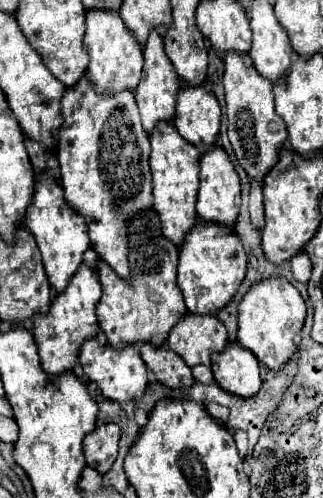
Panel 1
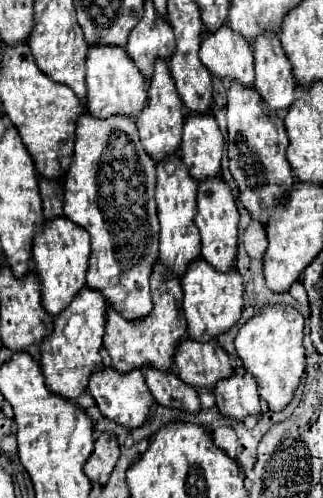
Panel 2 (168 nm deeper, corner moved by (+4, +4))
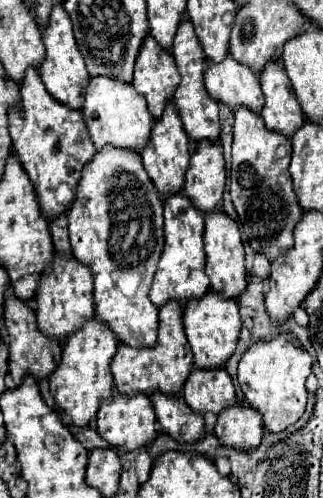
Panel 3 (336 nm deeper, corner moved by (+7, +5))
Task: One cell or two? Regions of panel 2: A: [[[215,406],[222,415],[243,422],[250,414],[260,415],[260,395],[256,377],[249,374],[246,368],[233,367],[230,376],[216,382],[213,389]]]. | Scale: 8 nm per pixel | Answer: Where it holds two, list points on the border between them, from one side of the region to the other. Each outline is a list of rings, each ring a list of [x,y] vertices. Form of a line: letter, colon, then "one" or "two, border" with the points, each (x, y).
A: one

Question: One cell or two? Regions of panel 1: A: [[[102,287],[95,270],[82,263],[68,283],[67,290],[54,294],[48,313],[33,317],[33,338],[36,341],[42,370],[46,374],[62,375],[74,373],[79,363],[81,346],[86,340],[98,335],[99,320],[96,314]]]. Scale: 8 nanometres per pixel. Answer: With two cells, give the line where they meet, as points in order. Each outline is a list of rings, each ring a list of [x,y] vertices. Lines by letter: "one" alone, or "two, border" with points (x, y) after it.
A: one

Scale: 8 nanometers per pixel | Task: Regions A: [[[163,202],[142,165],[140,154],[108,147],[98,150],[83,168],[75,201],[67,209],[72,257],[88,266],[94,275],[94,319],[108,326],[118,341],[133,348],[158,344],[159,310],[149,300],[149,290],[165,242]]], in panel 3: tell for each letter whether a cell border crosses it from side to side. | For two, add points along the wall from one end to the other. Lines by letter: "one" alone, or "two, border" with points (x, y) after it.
A: one

